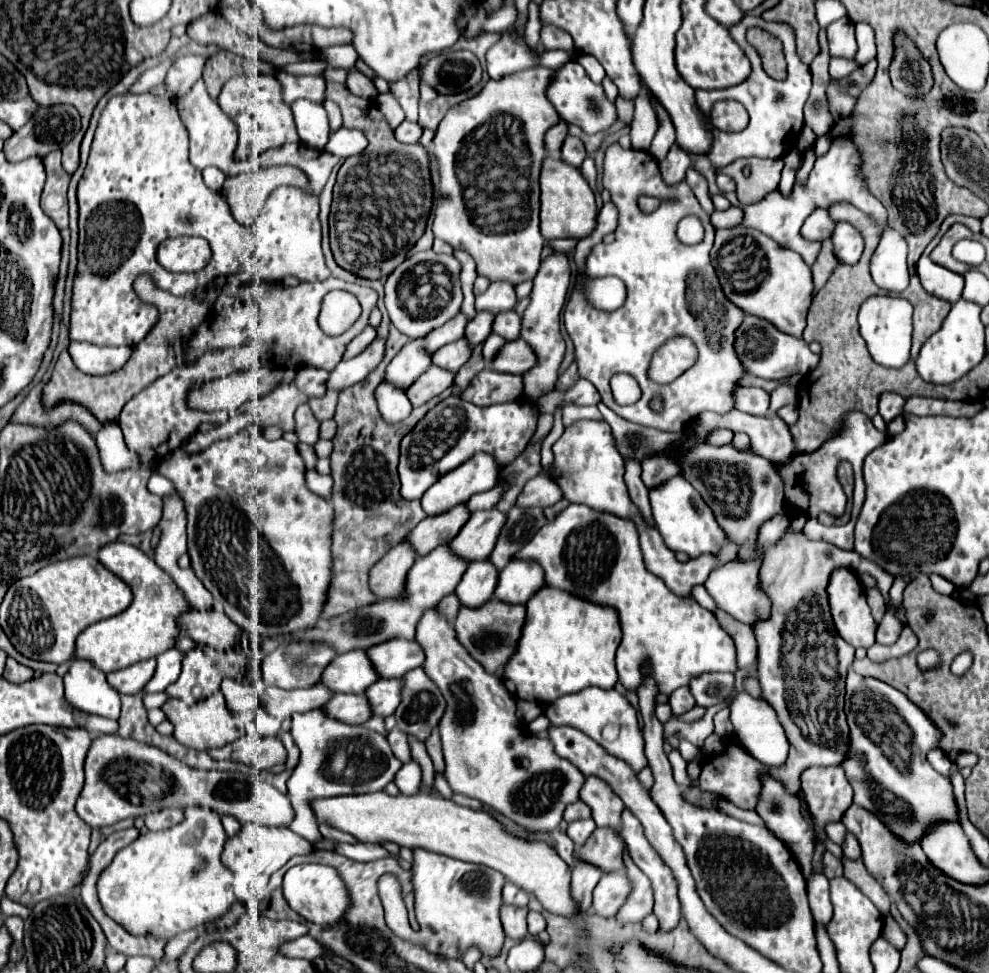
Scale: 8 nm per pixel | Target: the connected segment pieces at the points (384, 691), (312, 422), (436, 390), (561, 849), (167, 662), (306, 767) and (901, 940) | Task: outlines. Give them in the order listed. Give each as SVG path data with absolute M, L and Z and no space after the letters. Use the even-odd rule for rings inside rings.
M401 678L397 680L377 680L369 690L365 690L369 704L373 706L373 714L391 716L401 702Z
M301 404L295 412L295 432L305 444L313 446L319 440L319 422L307 404Z
M431 366L425 374L421 374L421 378L417 378L417 382L413 382L413 386L407 388L405 394L409 394L409 402L413 408L425 404L427 400L431 400L433 396L441 394L445 388L449 388L453 384L455 372Z
M553 830L553 848L567 862L569 870L573 870L573 862L575 862L575 858L573 858L573 842L565 834L561 834L559 830Z
M175 648L167 650L165 654L159 654L155 674L153 674L153 678L149 680L149 684L145 686L143 692L145 694L163 692L169 684L173 684L181 674L181 658L183 658L183 654Z
M321 708L305 712L305 714L295 714L293 726L291 726L291 736L297 744L297 748L301 750L301 756L299 756L297 768L293 770L293 774L287 782L287 790L289 790L287 794L295 808L295 818L289 824L289 830L295 834L301 834L301 838L305 838L311 844L315 844L319 838L323 838L317 830L315 816L309 808L309 802L313 798L379 792L389 782L395 780L395 774L401 768L401 762L389 750L389 742L383 734L377 734L363 726L341 724L333 718L327 718ZM335 750L343 750L347 754L347 764L345 764L341 776L329 776L329 772L327 772L329 756Z
M891 916L885 918L885 926L883 926L881 936L885 936L885 940L889 940L897 950L901 950L905 946L905 934L901 932L899 924Z

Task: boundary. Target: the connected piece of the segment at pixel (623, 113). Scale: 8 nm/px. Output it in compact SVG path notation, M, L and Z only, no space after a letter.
M617 98L617 100L615 100L615 106L617 106L619 116L629 124L629 122L631 122L631 116L633 116L633 102L623 100L623 98Z

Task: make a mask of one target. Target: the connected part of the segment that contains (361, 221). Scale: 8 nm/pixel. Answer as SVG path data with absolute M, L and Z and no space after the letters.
M327 82L325 98L339 104L343 124L361 130L369 140L367 150L347 158L337 172L329 214L331 250L341 268L377 280L391 274L405 260L407 250L425 230L433 202L427 152L421 144L397 142L375 100L353 96L345 84Z

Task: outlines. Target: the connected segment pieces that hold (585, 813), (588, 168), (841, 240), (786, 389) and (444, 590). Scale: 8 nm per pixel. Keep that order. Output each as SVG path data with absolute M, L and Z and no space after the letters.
M573 802L571 806L567 806L567 810L565 810L565 822L569 824L569 822L575 822L575 820L585 820L585 818L591 818L591 810L589 810L589 806L585 804L585 802Z
M587 156L587 158L585 158L585 162L581 164L581 172L583 172L583 176L587 178L587 182L589 182L589 184L593 186L597 204L603 204L600 196L600 191L598 190L596 185L597 170L595 170L595 162L593 162L593 158L591 158L591 156Z
M835 222L831 232L833 254L839 264L855 264L863 252L863 238L849 222Z
M781 384L777 390L771 392L771 406L769 406L769 410L777 412L781 406L795 404L795 402L797 402L797 388Z
M439 546L427 556L415 560L413 568L407 574L405 596L377 600L369 606L361 606L361 610L349 610L349 614L341 614L341 618L329 618L329 630L321 630L319 626L303 630L299 638L309 638L309 642L329 642L337 654L349 650L367 650L377 642L387 642L387 638L415 638L417 622L425 610L431 610L443 596L451 594L467 570L467 562L455 556L447 546Z

